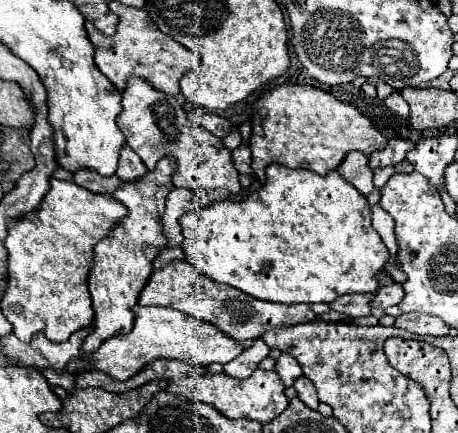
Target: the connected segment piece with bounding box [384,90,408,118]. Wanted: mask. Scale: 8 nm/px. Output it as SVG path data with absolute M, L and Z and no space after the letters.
M392 92L386 100L386 106L392 110L392 112L396 112L398 116L402 116L402 118L408 118L408 104L406 104L406 100L400 96L400 92Z

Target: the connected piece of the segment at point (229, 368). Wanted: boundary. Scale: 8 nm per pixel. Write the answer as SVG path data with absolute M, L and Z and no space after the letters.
M258 338L254 342L254 346L246 348L238 358L224 364L224 374L230 378L236 378L236 380L248 378L258 368L260 360L264 360L268 356L268 352L270 352L270 348L262 342L262 338Z

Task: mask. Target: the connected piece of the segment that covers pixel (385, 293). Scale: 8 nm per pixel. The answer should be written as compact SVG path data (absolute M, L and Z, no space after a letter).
M388 284L388 286L382 286L378 292L376 292L376 298L372 300L372 306L374 308L388 308L388 306L396 306L400 300L404 298L404 290L402 290L402 284Z

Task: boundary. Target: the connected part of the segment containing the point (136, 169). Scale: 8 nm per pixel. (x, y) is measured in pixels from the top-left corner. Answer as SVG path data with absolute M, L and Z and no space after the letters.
M124 148L120 152L120 164L118 164L118 170L116 170L116 176L120 180L138 180L146 174L146 166L144 162L138 158L138 154L132 150L132 148Z

